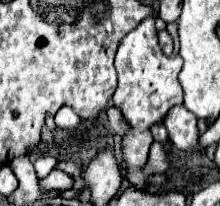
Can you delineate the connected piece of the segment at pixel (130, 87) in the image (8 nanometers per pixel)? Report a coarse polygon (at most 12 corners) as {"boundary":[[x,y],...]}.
{"boundary":[[154,16],[116,52],[114,106],[132,124],[122,140],[130,184],[144,176],[148,128],[184,98],[180,56],[164,56]]}

